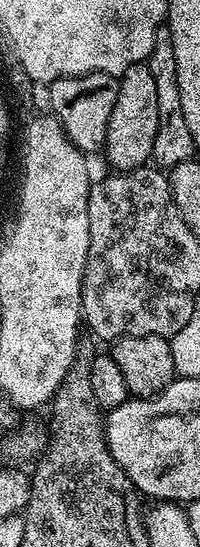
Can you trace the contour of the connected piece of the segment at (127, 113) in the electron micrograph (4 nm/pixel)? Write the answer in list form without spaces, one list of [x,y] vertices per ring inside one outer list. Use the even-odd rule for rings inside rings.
[[[144,63],[131,65],[119,78],[115,91],[116,102],[108,120],[108,130],[102,146],[102,153],[108,156],[113,170],[139,169],[149,164],[154,135],[158,128],[158,107],[154,104],[156,84],[151,68]]]

